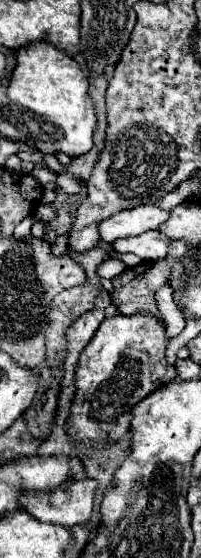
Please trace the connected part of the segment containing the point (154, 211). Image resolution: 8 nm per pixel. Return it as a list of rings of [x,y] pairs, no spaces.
[[[140,205],[134,209],[120,211],[108,219],[104,219],[98,225],[100,239],[106,243],[112,243],[112,239],[122,239],[122,237],[132,237],[140,235],[144,231],[156,229],[160,223],[168,219],[168,211],[162,211],[160,207],[152,205]]]

